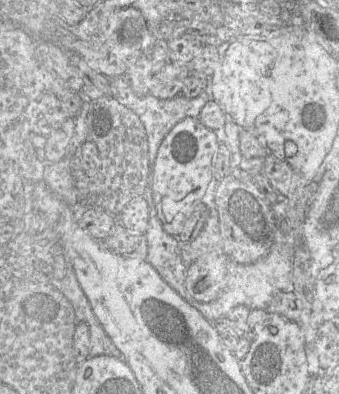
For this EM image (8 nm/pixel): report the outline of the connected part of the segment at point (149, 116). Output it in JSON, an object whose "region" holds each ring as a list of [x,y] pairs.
{"region":[[[117,76],[117,77],[111,78],[110,89],[111,89],[111,96],[113,96],[116,100],[118,100],[124,106],[131,109],[134,113],[136,113],[145,127],[145,131],[147,135],[147,142],[148,142],[148,155],[149,155],[149,162],[151,166],[151,172],[152,172],[152,166],[156,159],[158,148],[161,142],[163,141],[163,139],[165,138],[165,136],[168,134],[168,132],[178,122],[180,122],[186,117],[199,118],[201,109],[206,104],[206,102],[209,101],[209,96],[207,95],[205,91],[203,91],[201,94],[199,94],[195,98],[191,98],[191,99],[186,98],[182,96],[181,94],[178,94],[174,98],[170,98],[170,99],[158,99],[150,94],[147,94],[145,96],[140,96],[133,91],[126,76]]]}

